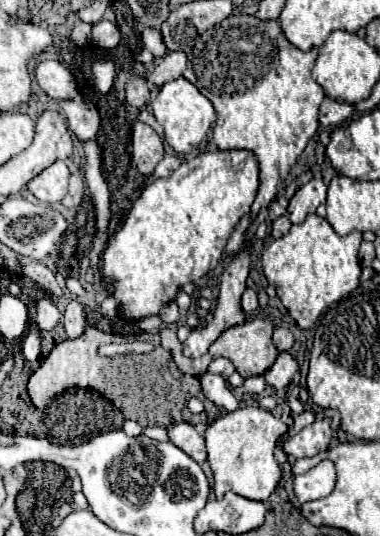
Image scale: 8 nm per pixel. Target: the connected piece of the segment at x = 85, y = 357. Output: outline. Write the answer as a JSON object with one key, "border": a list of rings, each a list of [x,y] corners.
{"border":[[[87,327],[85,333],[77,339],[65,339],[53,347],[43,365],[29,379],[29,397],[35,407],[43,409],[49,401],[65,389],[81,387],[95,389],[105,399],[109,399],[125,419],[137,421],[143,425],[166,427],[181,422],[209,423],[205,413],[193,414],[185,405],[192,397],[202,397],[201,383],[198,377],[179,373],[177,365],[171,359],[171,353],[163,347],[157,347],[145,355],[115,355],[115,357],[99,357],[99,335],[103,335],[97,327]]]}

